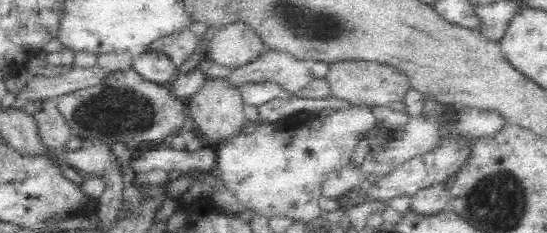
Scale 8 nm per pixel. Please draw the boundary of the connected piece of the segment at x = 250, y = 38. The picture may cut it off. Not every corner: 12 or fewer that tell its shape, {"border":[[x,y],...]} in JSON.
{"border":[[251,26],[215,30],[208,56],[233,69],[265,50]]}

